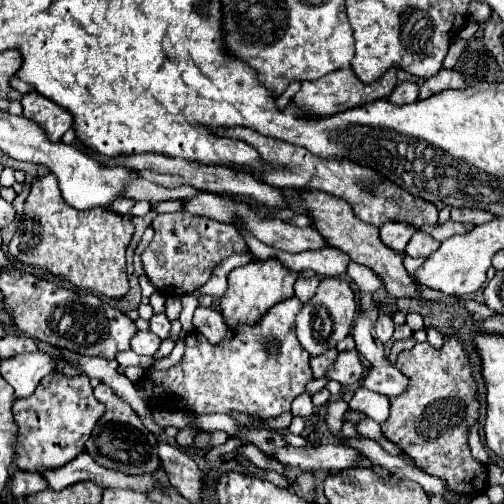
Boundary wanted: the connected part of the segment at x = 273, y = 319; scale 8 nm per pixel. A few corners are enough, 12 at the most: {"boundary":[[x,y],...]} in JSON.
{"boundary":[[295,296],[145,372],[149,400],[277,418],[313,378]]}

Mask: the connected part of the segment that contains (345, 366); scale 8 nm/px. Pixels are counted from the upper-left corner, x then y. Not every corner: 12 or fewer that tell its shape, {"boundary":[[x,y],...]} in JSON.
{"boundary":[[357,350],[339,352],[327,378],[342,386],[359,382],[365,368]]}

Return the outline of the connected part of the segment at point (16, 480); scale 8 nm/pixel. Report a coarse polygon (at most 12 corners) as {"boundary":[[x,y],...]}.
{"boundary":[[11,474],[13,496],[37,494],[47,488],[41,474]]}

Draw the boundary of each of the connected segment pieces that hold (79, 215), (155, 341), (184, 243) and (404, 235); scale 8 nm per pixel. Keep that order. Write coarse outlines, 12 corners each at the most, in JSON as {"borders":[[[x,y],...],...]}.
{"borders":[[[35,178],[9,254],[121,298],[133,222]],[[137,332],[131,350],[139,356],[153,356],[161,338],[153,332]],[[159,214],[141,262],[165,296],[247,250],[235,226]],[[403,222],[383,224],[379,238],[387,248],[403,252],[417,228]]]}

